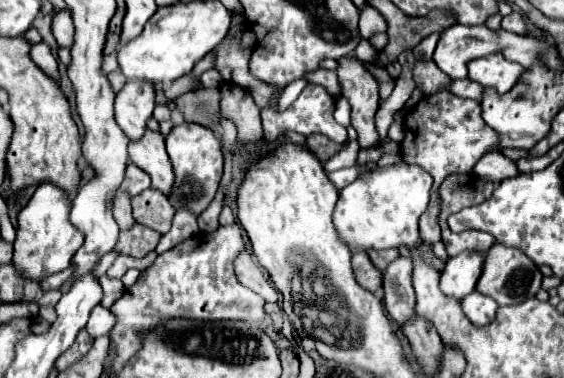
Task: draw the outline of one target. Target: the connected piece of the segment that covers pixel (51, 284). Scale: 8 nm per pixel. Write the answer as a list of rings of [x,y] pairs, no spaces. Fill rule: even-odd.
[[[71,266],[71,268],[67,268],[67,270],[65,270],[65,272],[61,272],[61,274],[53,274],[53,276],[45,278],[45,280],[41,280],[41,288],[43,288],[43,290],[57,290],[63,282],[67,282],[67,280],[69,280],[71,272],[73,272],[73,266]]]

